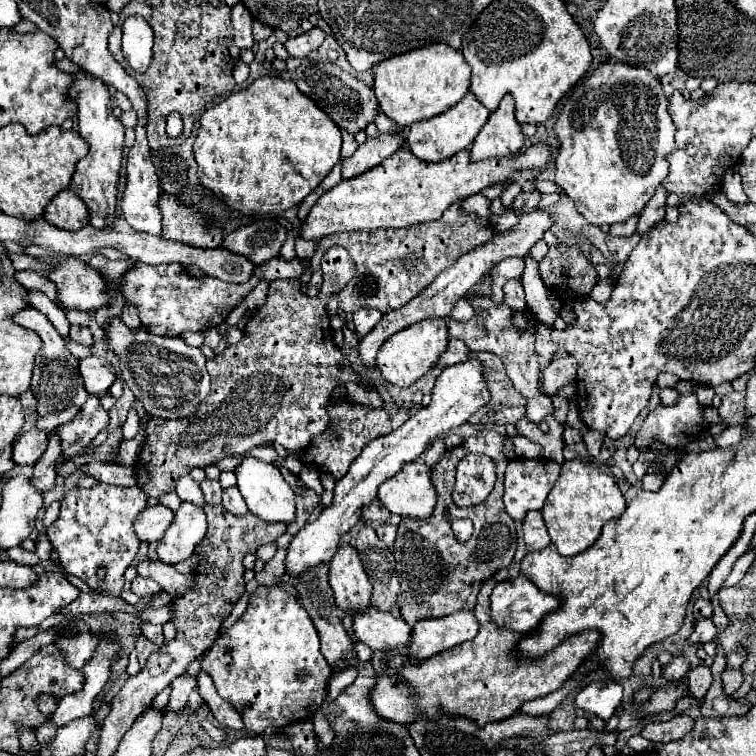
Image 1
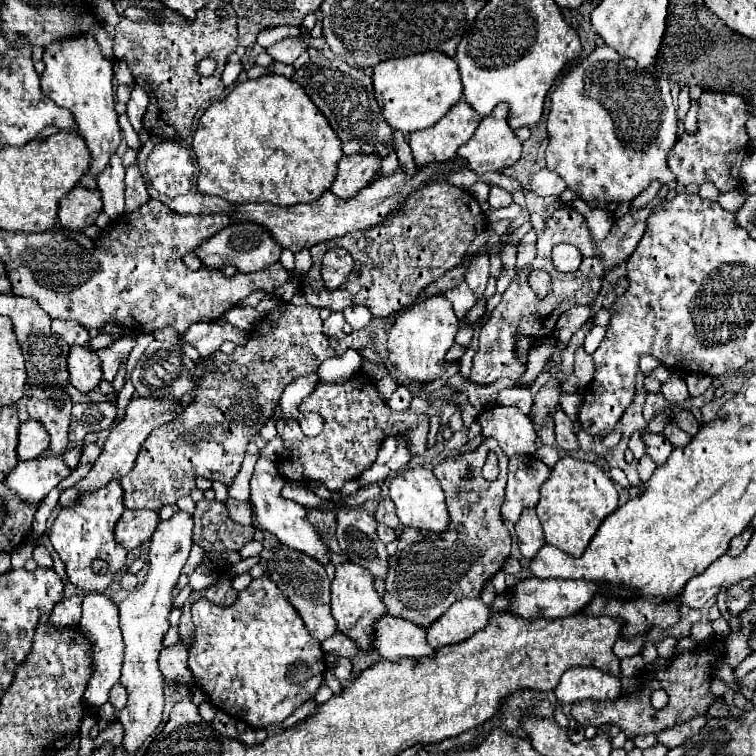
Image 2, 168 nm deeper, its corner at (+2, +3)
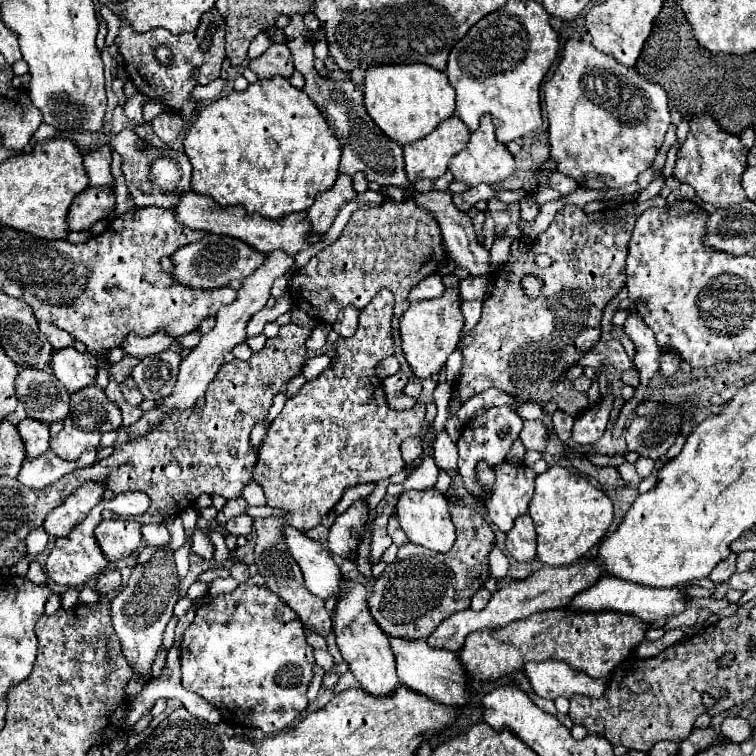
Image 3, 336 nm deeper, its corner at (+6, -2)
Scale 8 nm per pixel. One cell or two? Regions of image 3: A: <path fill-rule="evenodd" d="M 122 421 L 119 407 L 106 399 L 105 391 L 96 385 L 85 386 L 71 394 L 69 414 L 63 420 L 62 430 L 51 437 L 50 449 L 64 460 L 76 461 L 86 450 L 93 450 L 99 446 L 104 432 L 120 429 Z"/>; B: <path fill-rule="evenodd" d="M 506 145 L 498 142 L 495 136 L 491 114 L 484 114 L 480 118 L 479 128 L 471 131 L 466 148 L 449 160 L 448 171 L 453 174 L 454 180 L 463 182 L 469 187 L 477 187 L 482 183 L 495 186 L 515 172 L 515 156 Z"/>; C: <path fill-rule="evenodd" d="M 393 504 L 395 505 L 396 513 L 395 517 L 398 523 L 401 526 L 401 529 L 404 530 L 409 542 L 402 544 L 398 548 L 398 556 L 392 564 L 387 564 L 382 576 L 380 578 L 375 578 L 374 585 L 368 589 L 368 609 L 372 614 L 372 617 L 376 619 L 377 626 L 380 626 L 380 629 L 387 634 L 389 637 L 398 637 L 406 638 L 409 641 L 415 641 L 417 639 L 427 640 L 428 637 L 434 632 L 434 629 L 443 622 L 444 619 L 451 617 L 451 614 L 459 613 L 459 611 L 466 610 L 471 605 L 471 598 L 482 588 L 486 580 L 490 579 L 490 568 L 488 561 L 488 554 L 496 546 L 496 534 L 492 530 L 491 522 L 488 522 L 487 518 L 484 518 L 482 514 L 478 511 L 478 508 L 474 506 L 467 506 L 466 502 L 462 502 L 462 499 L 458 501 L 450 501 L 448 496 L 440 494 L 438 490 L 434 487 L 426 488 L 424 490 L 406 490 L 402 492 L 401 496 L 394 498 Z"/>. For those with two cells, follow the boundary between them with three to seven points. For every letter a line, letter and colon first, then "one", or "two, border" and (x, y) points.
A: one
B: one
C: two, border (448, 498), (447, 507), (455, 529), (451, 547), (446, 552), (437, 552), (409, 541)

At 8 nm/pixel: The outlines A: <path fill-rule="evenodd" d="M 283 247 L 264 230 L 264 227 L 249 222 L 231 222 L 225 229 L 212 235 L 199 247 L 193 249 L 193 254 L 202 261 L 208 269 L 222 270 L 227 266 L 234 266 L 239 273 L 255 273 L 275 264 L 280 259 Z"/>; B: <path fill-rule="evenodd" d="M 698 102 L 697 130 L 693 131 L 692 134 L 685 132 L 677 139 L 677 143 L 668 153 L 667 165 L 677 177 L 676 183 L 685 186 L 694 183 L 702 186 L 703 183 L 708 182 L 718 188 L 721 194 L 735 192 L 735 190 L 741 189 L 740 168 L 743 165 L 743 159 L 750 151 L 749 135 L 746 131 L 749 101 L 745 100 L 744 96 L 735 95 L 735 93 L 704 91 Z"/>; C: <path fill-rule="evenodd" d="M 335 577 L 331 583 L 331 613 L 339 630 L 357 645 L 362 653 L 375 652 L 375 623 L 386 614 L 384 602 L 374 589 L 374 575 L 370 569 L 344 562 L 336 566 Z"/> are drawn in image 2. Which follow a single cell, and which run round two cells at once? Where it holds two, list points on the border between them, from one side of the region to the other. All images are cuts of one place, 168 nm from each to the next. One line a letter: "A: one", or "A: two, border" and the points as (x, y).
A: one
B: one
C: one

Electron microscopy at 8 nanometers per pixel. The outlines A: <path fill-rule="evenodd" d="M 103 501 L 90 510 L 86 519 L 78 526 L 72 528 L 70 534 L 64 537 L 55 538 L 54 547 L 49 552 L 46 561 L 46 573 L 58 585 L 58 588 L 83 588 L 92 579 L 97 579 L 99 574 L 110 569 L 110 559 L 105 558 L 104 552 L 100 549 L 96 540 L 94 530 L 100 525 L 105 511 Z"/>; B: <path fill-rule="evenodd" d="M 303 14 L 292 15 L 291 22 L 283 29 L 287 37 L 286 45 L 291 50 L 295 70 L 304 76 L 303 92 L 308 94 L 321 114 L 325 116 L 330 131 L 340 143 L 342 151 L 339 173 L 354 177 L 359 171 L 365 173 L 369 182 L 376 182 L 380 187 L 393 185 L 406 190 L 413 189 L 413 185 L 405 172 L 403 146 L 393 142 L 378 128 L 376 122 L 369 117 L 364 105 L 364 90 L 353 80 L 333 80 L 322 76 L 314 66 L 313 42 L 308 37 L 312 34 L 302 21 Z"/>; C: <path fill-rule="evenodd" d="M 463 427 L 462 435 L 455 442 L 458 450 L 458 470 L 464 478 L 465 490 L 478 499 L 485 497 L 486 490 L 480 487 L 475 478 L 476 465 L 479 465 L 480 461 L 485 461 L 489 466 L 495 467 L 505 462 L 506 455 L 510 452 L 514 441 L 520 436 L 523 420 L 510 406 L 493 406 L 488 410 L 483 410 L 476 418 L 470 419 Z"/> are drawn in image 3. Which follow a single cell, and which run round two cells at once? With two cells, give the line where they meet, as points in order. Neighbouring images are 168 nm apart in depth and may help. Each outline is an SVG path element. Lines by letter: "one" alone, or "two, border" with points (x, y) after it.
A: one
B: one
C: one

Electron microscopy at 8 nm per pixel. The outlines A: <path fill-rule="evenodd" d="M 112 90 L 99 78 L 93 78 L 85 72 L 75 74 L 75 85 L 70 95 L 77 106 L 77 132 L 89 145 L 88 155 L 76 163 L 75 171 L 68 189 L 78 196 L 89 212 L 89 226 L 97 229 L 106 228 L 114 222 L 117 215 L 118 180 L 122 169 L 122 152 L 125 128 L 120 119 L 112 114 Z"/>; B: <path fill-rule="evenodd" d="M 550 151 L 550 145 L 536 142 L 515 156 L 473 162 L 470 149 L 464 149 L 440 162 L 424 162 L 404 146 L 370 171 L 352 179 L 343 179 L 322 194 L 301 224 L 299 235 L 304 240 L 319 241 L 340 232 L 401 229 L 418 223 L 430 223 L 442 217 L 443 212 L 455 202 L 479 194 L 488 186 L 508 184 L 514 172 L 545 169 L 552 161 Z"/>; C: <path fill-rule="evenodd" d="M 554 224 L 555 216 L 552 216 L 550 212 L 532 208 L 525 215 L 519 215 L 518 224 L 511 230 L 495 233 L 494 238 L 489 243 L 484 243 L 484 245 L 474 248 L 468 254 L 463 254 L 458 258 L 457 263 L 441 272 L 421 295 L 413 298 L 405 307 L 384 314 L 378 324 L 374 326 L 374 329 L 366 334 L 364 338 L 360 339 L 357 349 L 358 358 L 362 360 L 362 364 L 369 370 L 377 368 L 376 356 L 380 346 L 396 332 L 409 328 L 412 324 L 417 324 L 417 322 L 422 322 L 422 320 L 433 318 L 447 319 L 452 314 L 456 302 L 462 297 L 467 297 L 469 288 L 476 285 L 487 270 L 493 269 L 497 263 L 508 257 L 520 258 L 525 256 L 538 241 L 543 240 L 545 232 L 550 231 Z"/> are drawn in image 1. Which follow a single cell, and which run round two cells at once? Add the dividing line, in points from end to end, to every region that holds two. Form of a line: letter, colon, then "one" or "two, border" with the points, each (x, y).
A: one
B: one
C: one

